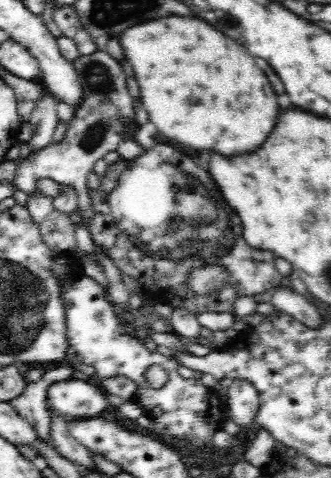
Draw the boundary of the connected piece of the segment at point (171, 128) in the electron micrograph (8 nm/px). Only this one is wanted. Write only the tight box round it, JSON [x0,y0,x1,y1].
[120,16,278,154]

